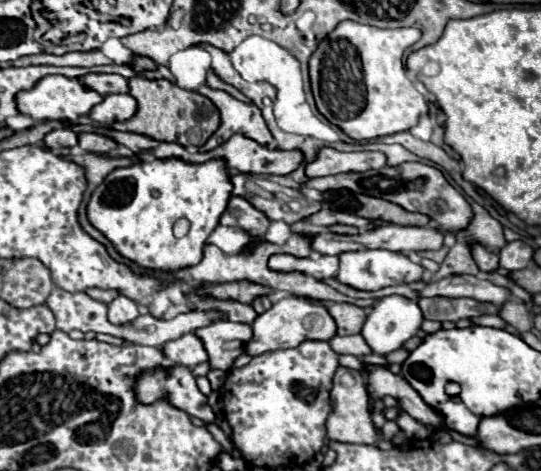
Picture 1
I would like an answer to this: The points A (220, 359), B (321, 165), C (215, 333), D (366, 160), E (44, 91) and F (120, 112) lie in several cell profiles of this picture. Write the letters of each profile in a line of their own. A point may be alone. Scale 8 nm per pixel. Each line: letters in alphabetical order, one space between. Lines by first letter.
A C
B D
E
F

